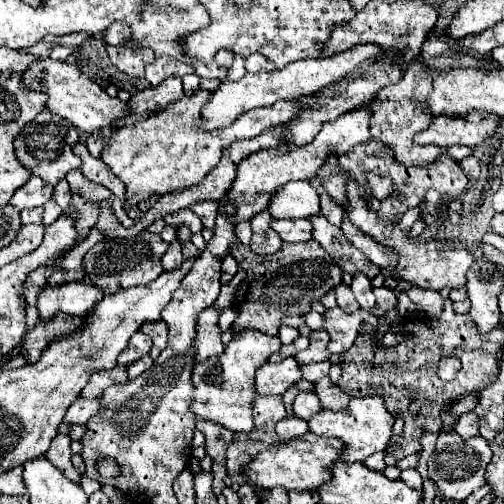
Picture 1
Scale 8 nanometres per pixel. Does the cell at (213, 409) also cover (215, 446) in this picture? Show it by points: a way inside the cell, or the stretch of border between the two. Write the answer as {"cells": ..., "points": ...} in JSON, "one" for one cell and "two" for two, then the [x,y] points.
{"cells":"two","points":[[197,419],[204,419],[205,421],[217,422],[217,425],[225,426],[226,428],[232,430],[233,433],[235,433]]}

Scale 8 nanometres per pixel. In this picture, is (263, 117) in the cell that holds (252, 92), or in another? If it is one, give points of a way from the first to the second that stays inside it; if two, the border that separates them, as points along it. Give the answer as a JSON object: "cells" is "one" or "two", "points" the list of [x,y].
{"cells":"two","points":[[210,131],[228,127],[237,117],[246,112],[261,107],[268,107],[279,103],[279,101],[298,101]]}

